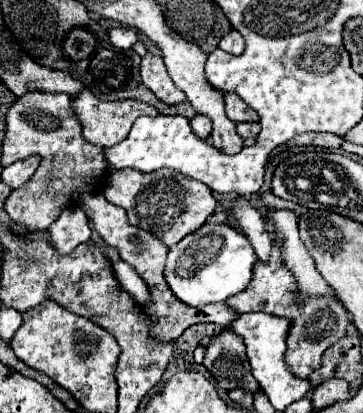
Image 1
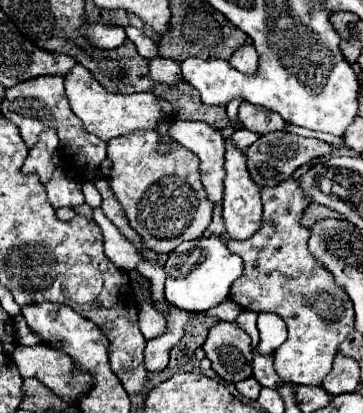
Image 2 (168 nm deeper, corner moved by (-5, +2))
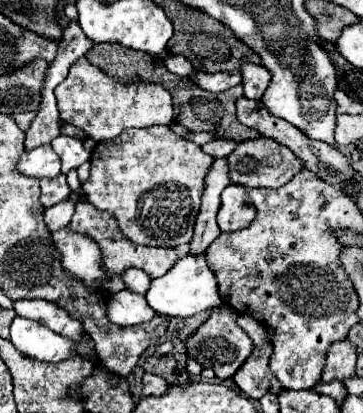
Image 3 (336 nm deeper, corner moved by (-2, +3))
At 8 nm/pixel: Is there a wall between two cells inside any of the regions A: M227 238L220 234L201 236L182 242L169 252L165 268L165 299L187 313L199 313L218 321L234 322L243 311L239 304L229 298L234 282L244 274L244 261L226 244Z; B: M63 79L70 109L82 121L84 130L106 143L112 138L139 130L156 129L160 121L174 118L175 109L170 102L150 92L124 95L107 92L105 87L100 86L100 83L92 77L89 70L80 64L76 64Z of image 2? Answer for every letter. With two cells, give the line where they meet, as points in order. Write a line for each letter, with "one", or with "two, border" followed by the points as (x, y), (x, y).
A: two, border (228, 298), (214, 305), (201, 313)
B: one

